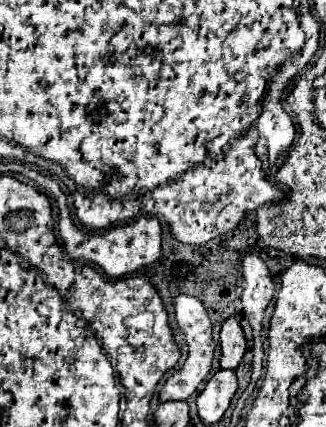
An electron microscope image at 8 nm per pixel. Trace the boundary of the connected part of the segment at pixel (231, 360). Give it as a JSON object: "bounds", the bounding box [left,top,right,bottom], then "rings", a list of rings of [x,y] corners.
{"bounds":[221,316,247,368],"rings":[[[229,316],[221,328],[221,368],[237,368],[247,348],[243,328],[235,316]]]}

